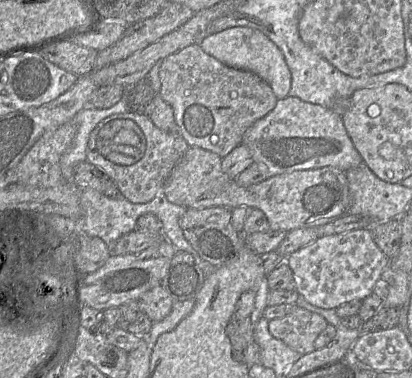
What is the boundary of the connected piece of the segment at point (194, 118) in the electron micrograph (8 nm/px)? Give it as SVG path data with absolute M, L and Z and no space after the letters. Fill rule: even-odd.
M191 44L162 60L159 78L161 88L158 95L173 111L180 133L189 146L209 150L221 158L238 146L246 130L257 120L274 109L278 98L270 85L248 70L227 66L203 51L199 44Z

